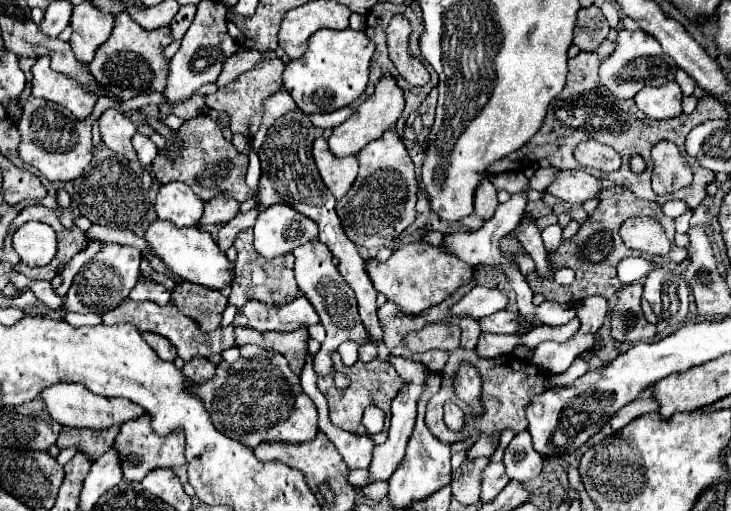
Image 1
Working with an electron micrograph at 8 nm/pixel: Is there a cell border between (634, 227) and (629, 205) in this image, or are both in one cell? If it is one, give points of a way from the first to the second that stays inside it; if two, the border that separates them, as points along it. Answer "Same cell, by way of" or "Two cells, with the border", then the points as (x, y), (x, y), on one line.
Two cells, with the border (633, 250), (627, 248), (620, 235), (620, 227), (630, 217), (655, 217), (664, 227), (666, 236), (671, 242)

